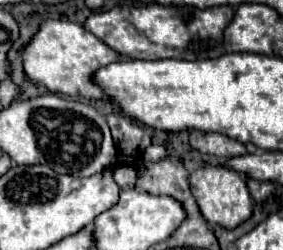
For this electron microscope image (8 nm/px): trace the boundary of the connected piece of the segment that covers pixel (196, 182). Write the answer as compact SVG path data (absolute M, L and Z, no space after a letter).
M205 164L189 176L189 182L191 182L191 194L195 196L199 210L211 224L219 224L223 228L235 228L251 216L251 206L253 206L251 194L239 172L227 166Z

